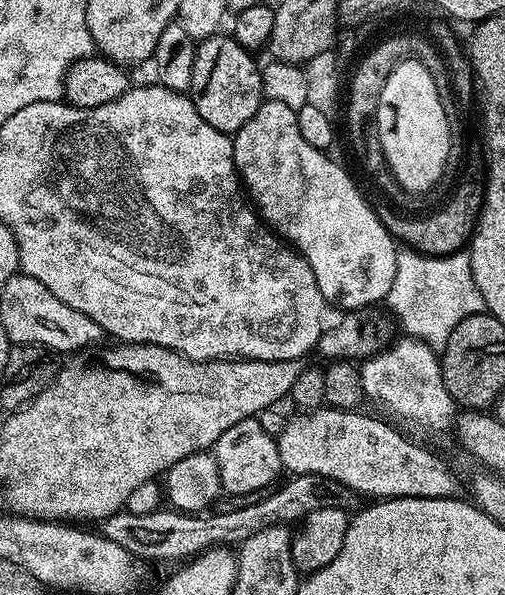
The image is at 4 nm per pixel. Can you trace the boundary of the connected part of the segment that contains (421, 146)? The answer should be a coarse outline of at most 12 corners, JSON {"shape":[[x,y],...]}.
{"shape":[[414,58],[379,94],[375,135],[404,191],[436,189],[451,134]]}

